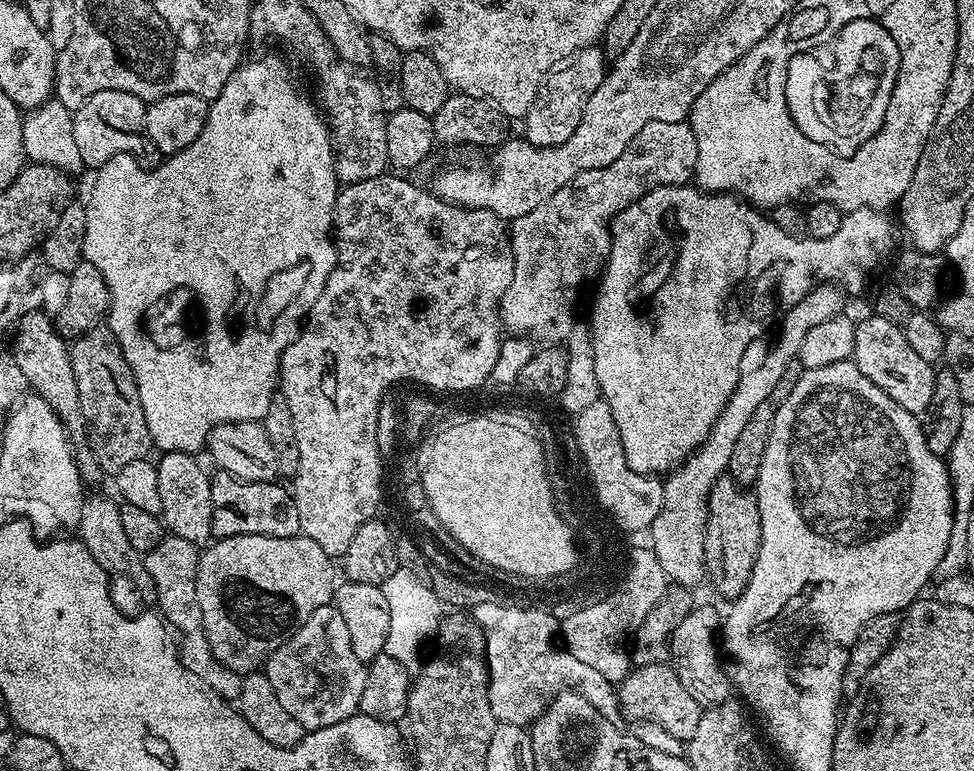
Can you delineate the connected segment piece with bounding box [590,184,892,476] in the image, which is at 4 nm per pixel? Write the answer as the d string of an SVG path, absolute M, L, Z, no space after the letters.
M675 184L674 186L662 186L661 188L655 188L650 190L646 194L642 194L642 198L638 198L630 206L626 206L626 210L622 210L612 220L612 245L610 246L610 254L608 255L608 263L604 265L603 273L598 281L598 287L600 287L600 293L596 296L596 305L592 308L592 320L590 319L590 327L592 330L592 337L594 338L594 370L598 374L598 386L600 387L600 394L604 401L610 406L610 414L614 414L614 422L618 426L618 434L622 438L622 446L624 447L624 453L626 454L626 462L630 462L630 466L636 472L641 472L644 476L650 476L653 474L667 474L676 467L677 464L683 464L685 459L700 447L700 443L707 438L710 434L710 430L714 426L714 422L718 418L718 414L724 412L726 402L730 398L730 394L734 394L734 386L738 382L742 371L742 365L740 363L744 360L744 355L748 352L748 347L767 330L768 327L775 325L779 321L780 317L785 312L790 310L790 306L798 306L798 302L802 302L802 298L806 298L808 292L812 291L821 282L831 282L841 289L849 290L848 288L860 288L868 280L868 275L875 270L880 264L880 256L884 256L892 248L892 224L887 220L883 211L875 212L869 208L863 208L862 210L854 210L853 212L845 215L842 226L838 226L838 231L830 238L822 238L821 240L814 240L811 238L805 238L803 236L791 236L786 234L782 230L778 230L778 226L772 219L770 219L761 209L751 205L747 200L735 195L735 194L721 194L718 192L706 192L696 186L681 186Z

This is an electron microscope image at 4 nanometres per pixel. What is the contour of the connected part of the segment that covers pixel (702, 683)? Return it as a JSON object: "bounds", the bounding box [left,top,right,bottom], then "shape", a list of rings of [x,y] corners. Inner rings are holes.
{"bounds":[671,606,734,706],"shape":[[[696,606],[686,614],[686,618],[682,618],[681,625],[678,626],[678,630],[674,630],[672,635],[671,666],[678,674],[678,682],[682,682],[682,686],[686,686],[690,698],[694,698],[694,702],[698,702],[701,706],[726,702],[734,692],[734,684],[729,673],[727,676],[723,666],[720,665],[722,648],[718,643],[718,637],[721,632],[721,613],[716,613],[712,608]]]}

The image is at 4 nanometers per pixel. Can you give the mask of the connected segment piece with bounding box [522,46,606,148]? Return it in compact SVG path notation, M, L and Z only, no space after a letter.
M596 46L574 53L567 62L553 68L545 76L527 114L522 117L523 139L539 148L553 148L566 142L566 138L570 138L570 134L578 130L578 122L582 122L586 102L592 97L594 90L598 90L605 75L606 57Z

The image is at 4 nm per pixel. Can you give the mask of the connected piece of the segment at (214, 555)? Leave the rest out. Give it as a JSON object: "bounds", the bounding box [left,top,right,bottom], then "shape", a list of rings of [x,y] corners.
{"bounds":[198,534,338,674],"shape":[[[238,534],[237,536],[225,536],[209,543],[200,553],[198,606],[202,606],[202,622],[204,623],[202,631],[204,637],[210,642],[210,650],[214,654],[214,658],[218,658],[218,662],[222,662],[222,666],[230,666],[230,670],[241,674],[255,672],[261,666],[267,665],[268,657],[273,656],[301,628],[306,622],[306,618],[310,618],[310,614],[314,614],[314,610],[333,603],[338,579],[336,580],[336,572],[332,569],[332,564],[334,564],[333,557],[328,556],[326,550],[322,550],[322,546],[318,546],[318,542],[314,542],[302,534],[290,538],[270,538],[266,534]]]}

